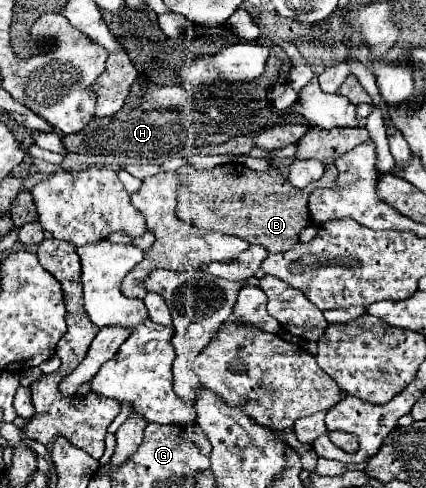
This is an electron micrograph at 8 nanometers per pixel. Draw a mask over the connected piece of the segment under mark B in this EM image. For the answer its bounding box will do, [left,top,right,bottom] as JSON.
[176,164,312,254]

